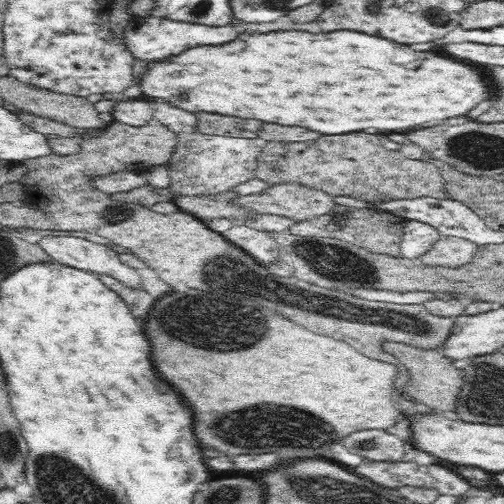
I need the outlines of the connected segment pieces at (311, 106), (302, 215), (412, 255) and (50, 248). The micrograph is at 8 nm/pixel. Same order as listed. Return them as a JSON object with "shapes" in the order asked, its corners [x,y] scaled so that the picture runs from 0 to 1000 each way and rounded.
{"shapes":[[[[591,60],[480,63],[444,87],[401,87],[321,119],[286,123],[286,143],[274,151],[270,171],[296,200],[313,194],[357,218],[595,250],[637,268],[694,266],[730,254],[798,258],[821,246],[885,238],[933,222],[968,190],[952,147],[921,127],[694,60],[655,67]]],[[[548,367],[518,387],[474,393],[472,405],[512,415],[514,425],[556,427],[585,438],[633,431],[665,409],[661,393],[597,367]]],[[[806,438],[800,452],[794,500],[798,510],[813,516],[831,516],[855,494],[875,470],[869,460],[845,444]]],[[[139,464],[83,468],[73,486],[103,518],[187,538],[194,546],[218,546],[258,569],[278,569],[270,536],[242,524],[234,504],[206,486]]]]}

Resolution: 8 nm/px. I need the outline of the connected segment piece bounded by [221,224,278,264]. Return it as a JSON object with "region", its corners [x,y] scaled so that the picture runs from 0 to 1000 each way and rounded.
{"region":[[[466,444],[438,468],[484,494],[518,522],[536,524],[552,514],[552,490],[546,478],[528,466],[528,458]]]}

